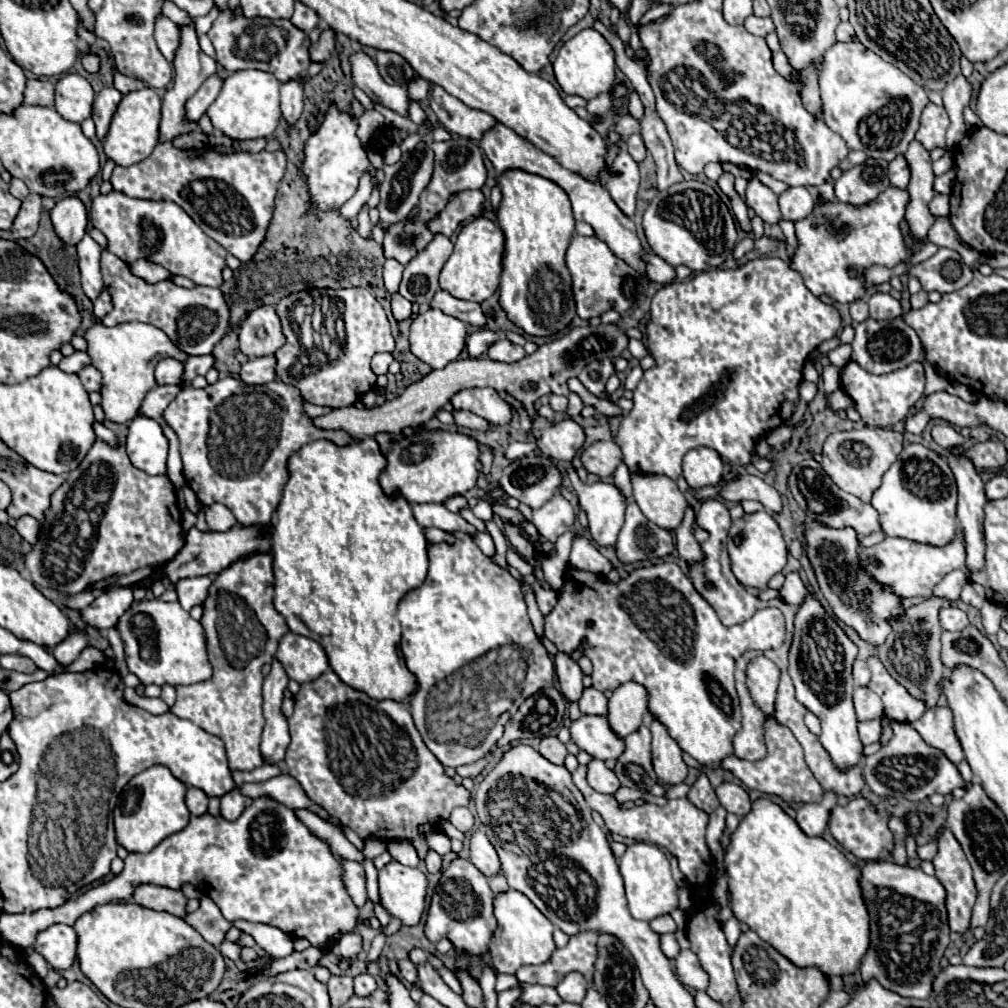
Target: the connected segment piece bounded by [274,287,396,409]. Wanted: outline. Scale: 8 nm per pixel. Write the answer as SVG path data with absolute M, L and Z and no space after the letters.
M360 287L322 289L322 293L326 293L330 297L338 297L344 303L342 317L344 317L344 323L346 323L346 345L342 349L342 355L334 363L328 363L320 369L310 369L310 375L302 375L300 361L302 361L304 351L302 351L298 337L294 337L294 331L290 327L288 309L294 305L294 301L300 301L304 297L304 293L292 293L284 299L280 299L278 305L276 305L276 313L280 317L282 331L284 331L284 337L286 337L286 343L274 353L274 357L276 357L276 377L278 377L278 381L296 387L306 403L332 407L332 409L348 407L348 405L354 405L364 393L368 393L376 387L376 375L370 369L370 359L376 353L394 351L396 345L394 345L394 337L390 333L388 317L386 317L382 305L376 301L374 295L370 295L368 291L362 291Z

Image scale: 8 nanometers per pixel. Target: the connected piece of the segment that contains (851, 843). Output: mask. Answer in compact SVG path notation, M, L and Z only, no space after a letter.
M858 797L852 799L846 807L834 807L832 815L830 815L830 833L834 835L834 839L852 855L856 855L858 859L870 861L870 859L886 859L892 849L894 849L894 837L892 831L888 829L888 819L884 811L876 811L866 799Z

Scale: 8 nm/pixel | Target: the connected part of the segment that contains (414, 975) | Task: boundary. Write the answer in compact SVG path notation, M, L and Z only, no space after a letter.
M410 959L400 961L400 973L402 973L402 977L404 977L406 981L410 981L412 985L418 983L418 969L416 969L416 965L414 965Z

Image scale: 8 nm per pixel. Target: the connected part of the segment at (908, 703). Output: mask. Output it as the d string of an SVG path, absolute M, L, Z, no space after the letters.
M872 655L866 659L870 671L872 671L872 679L870 679L870 689L882 699L884 703L884 715L888 719L900 721L900 723L914 723L916 719L920 719L926 711L926 705L912 697L908 693L908 689L904 685L900 685L882 665L878 655Z

